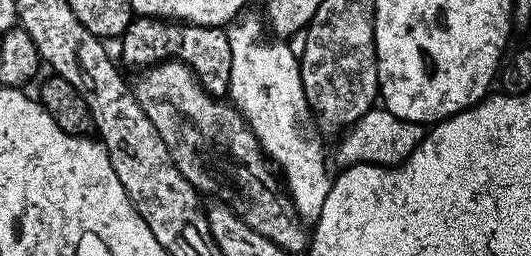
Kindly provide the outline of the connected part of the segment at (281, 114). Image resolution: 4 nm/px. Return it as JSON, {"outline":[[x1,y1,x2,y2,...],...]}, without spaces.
{"outline":[[239,16,226,29,228,47,232,51,228,97,250,125,258,146,280,170,284,188,299,217,303,222,313,223,324,207,324,199,328,199,332,173,326,170,326,153,321,143,298,126,298,120,308,113,298,66,300,57,286,46,289,44,285,40,274,39,271,45,266,45,262,38,263,18,246,16]]}

